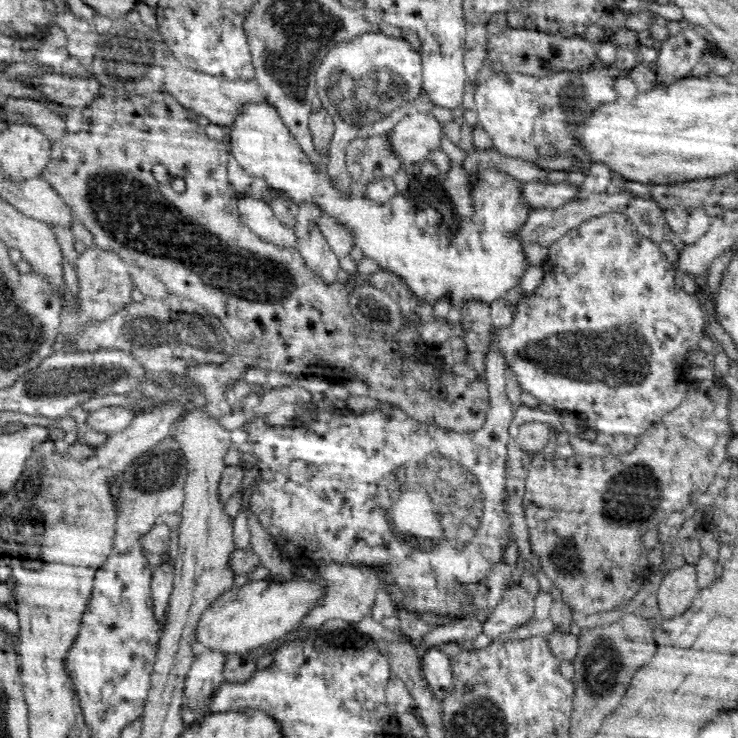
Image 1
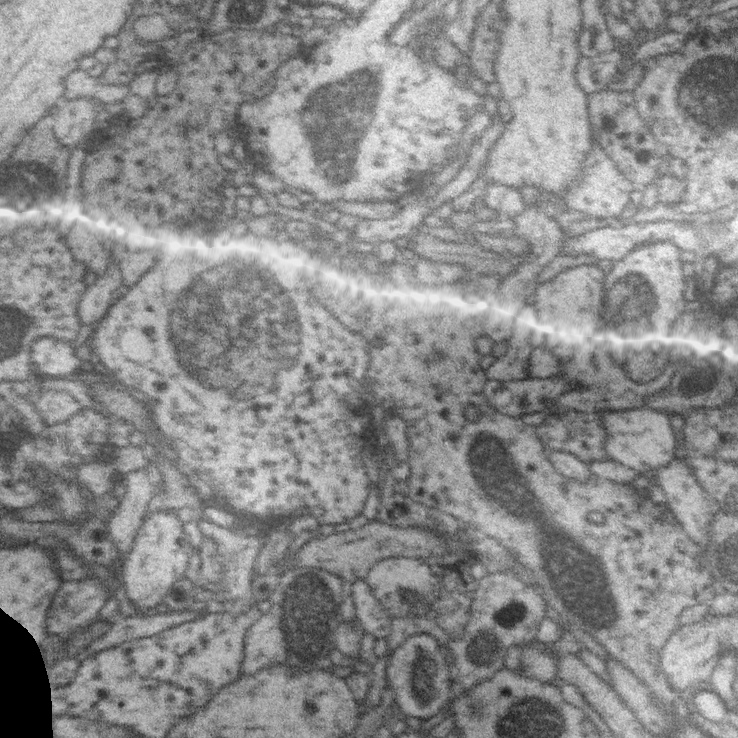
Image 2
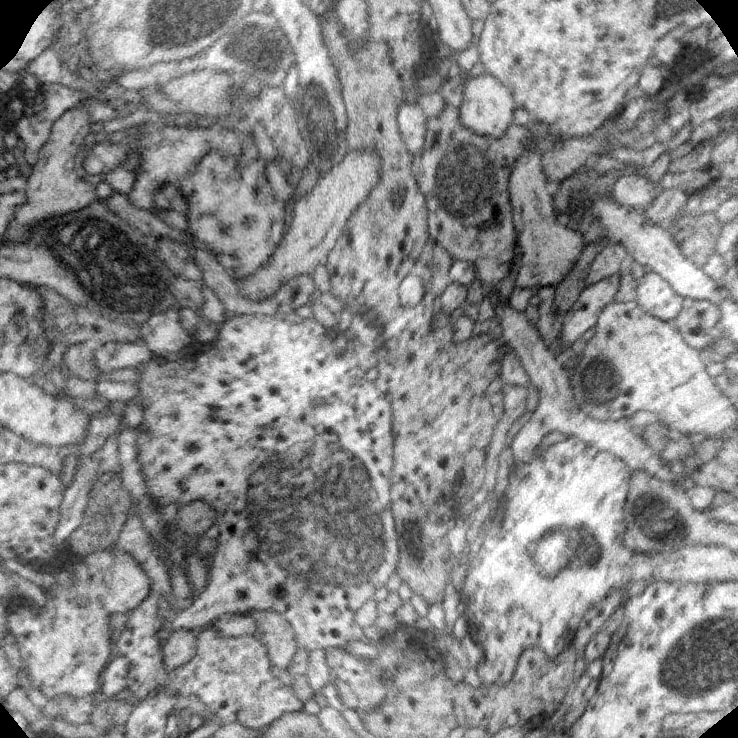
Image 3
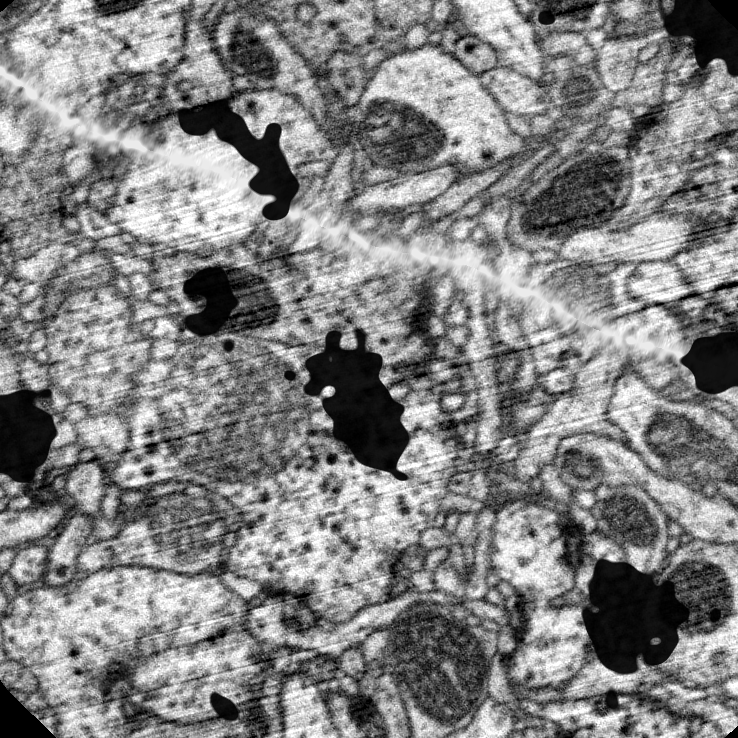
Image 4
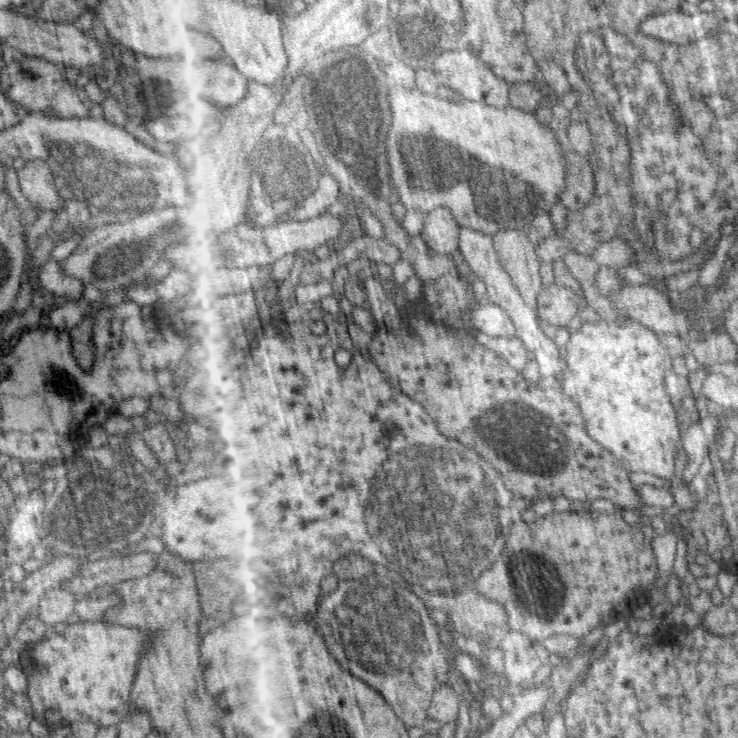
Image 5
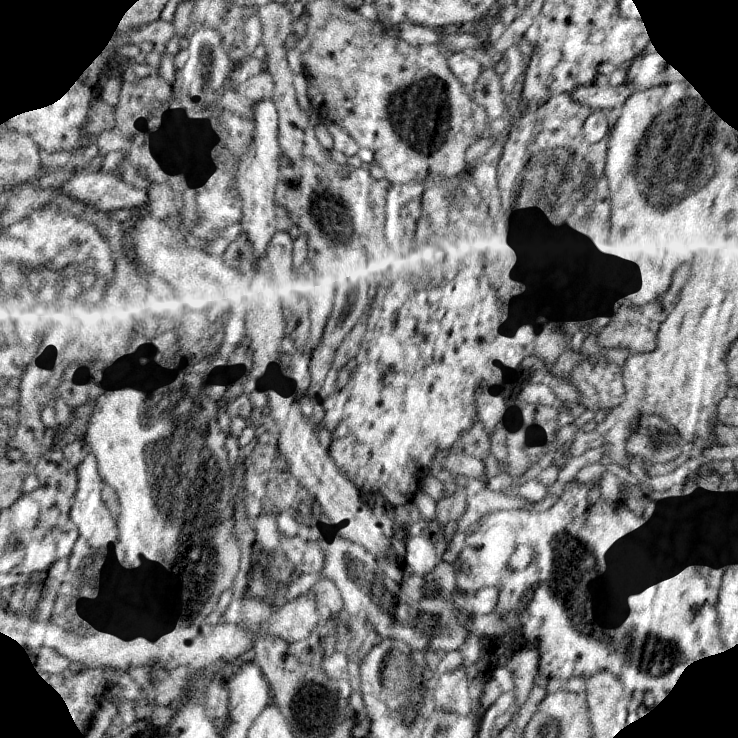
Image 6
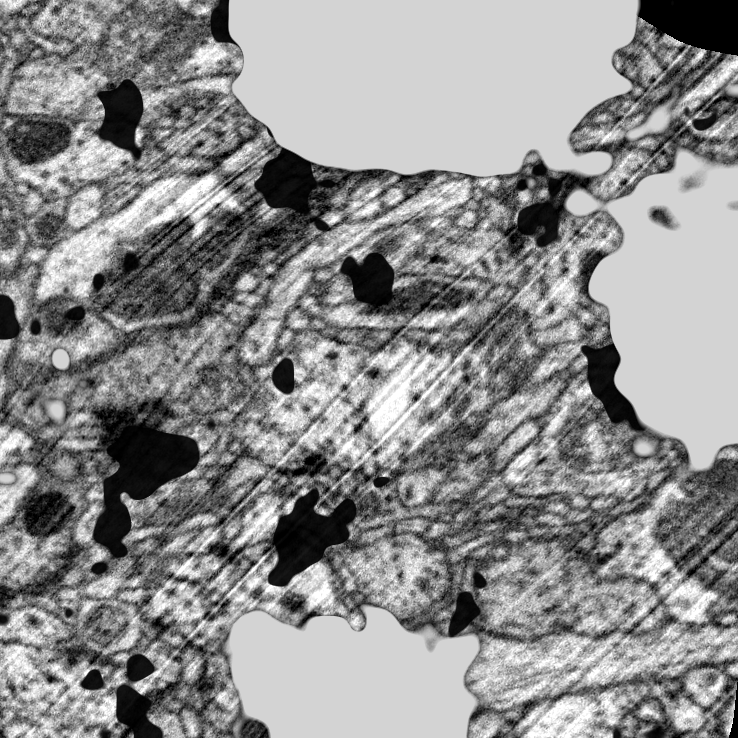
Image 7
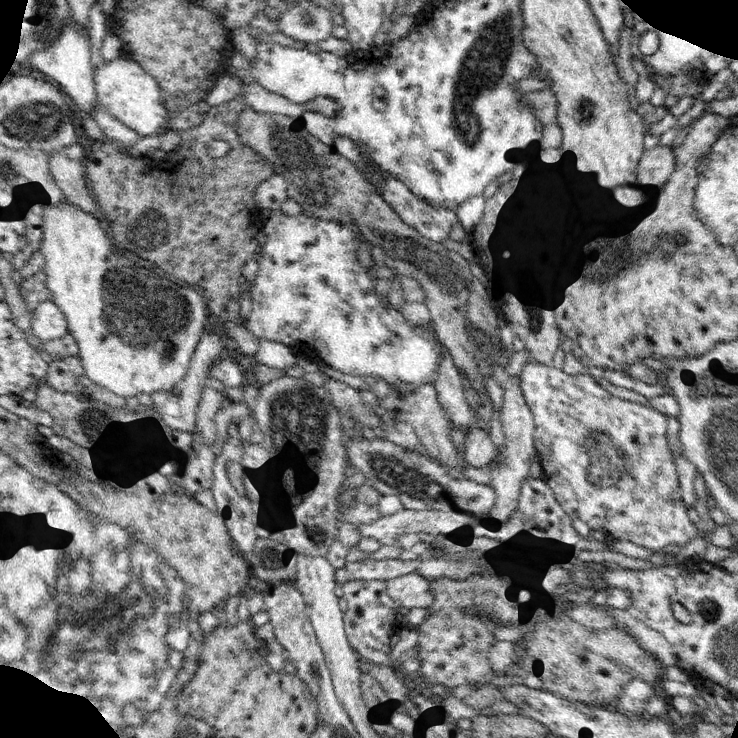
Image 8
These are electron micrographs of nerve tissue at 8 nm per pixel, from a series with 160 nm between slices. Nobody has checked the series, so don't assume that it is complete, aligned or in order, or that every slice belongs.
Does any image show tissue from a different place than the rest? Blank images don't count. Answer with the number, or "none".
none

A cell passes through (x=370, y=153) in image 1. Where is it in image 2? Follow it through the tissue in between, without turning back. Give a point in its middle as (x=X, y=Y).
(x=574, y=425)

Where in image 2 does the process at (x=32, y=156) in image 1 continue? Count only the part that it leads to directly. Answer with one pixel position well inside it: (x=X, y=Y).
(x=688, y=658)

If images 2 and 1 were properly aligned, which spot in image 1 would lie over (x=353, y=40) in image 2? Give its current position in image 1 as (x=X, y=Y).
(x=691, y=315)

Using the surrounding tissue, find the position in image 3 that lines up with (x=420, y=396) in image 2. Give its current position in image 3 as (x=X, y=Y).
(x=389, y=345)

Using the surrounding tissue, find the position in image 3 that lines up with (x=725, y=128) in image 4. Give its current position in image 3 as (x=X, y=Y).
(x=668, y=72)

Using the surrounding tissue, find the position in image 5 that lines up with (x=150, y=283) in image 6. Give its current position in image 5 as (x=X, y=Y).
(x=596, y=274)

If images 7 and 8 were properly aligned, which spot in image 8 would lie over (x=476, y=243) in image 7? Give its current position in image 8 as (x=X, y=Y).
(x=365, y=517)

